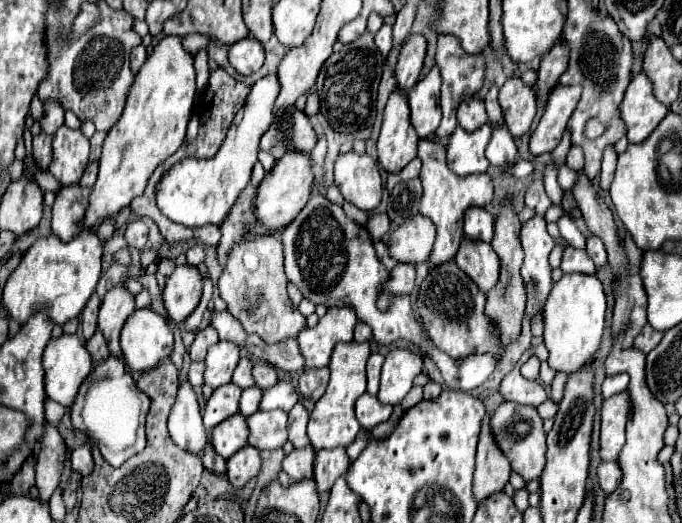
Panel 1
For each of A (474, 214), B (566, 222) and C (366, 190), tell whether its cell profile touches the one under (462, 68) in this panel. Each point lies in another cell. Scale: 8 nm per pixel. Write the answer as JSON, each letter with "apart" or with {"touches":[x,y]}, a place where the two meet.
{"A":"apart","B":"apart","C":"apart"}

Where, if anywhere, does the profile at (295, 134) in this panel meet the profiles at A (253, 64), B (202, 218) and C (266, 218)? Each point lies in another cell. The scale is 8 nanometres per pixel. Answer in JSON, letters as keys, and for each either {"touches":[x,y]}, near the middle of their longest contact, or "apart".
{"A":"apart","B":{"touches":[265,131]},"C":{"touches":[293,149]}}

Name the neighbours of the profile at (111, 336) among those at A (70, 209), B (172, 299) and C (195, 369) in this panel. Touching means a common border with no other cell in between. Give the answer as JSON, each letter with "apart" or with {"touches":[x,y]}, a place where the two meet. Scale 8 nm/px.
{"A":"apart","B":"apart","C":"apart"}

